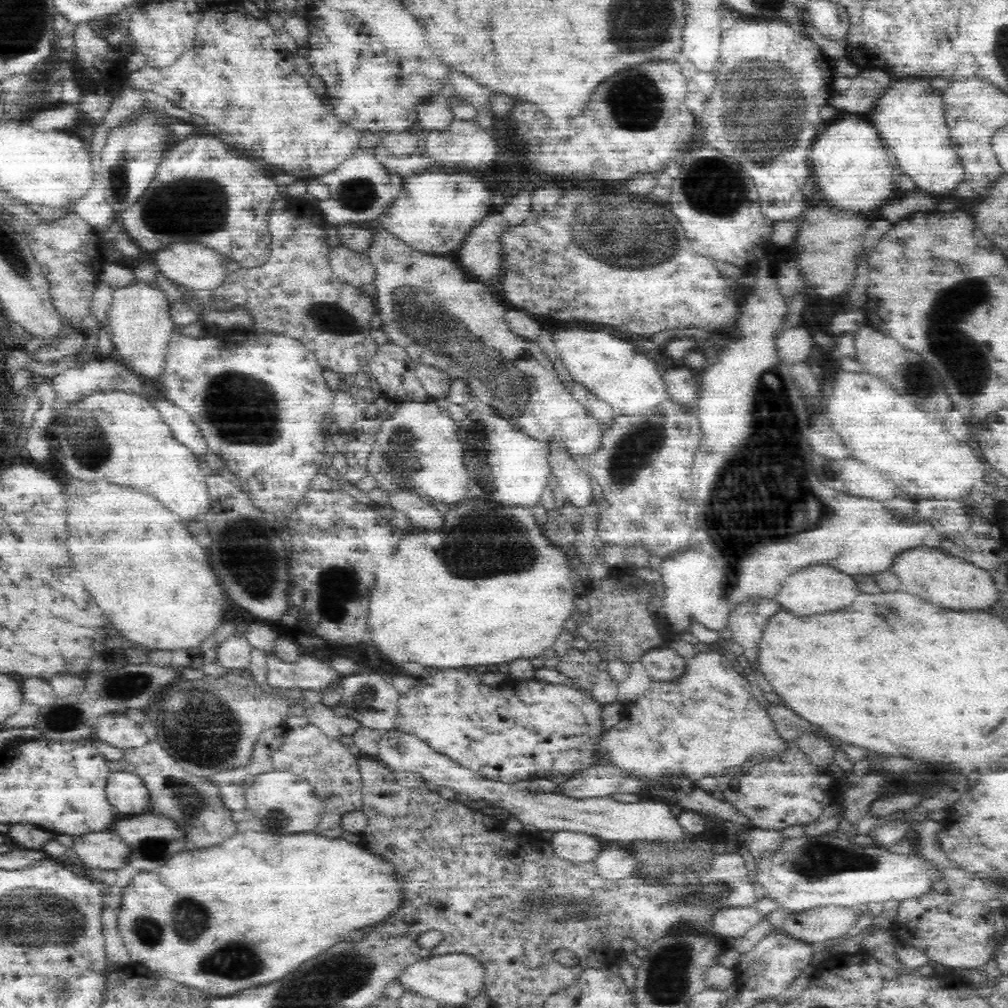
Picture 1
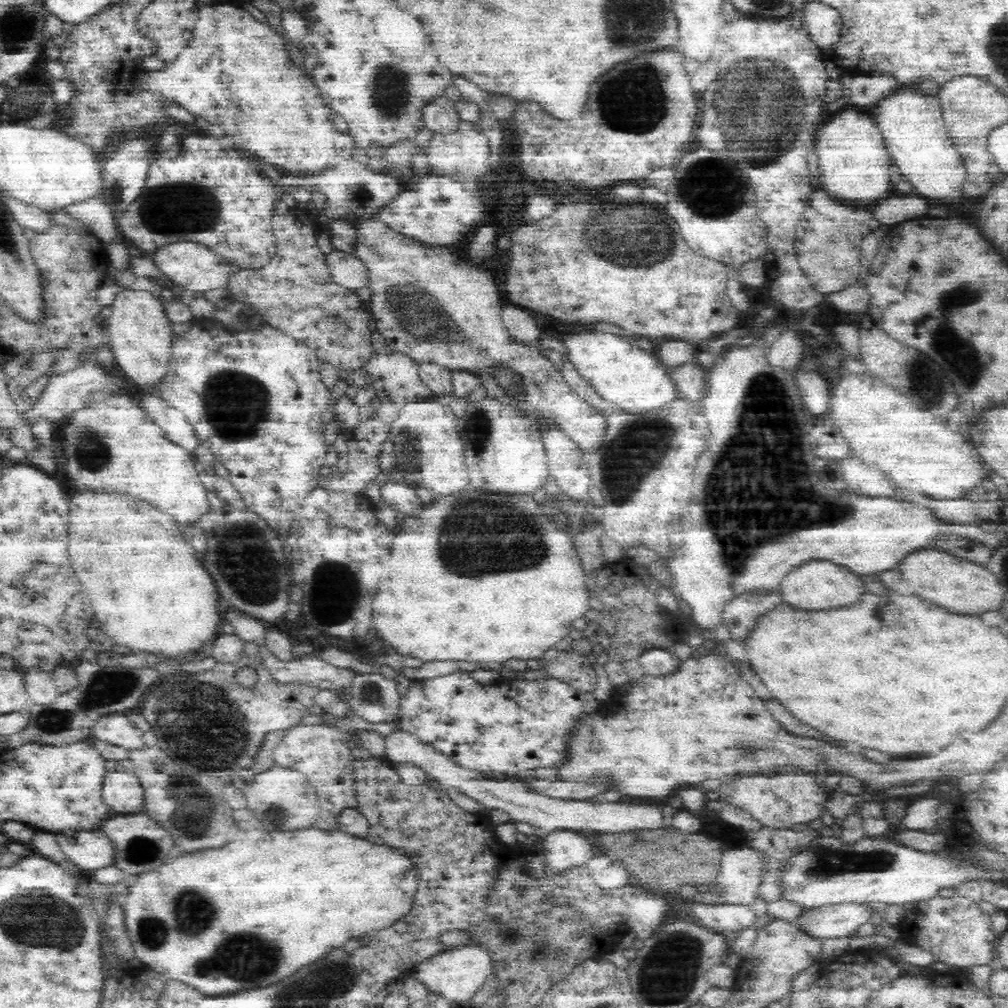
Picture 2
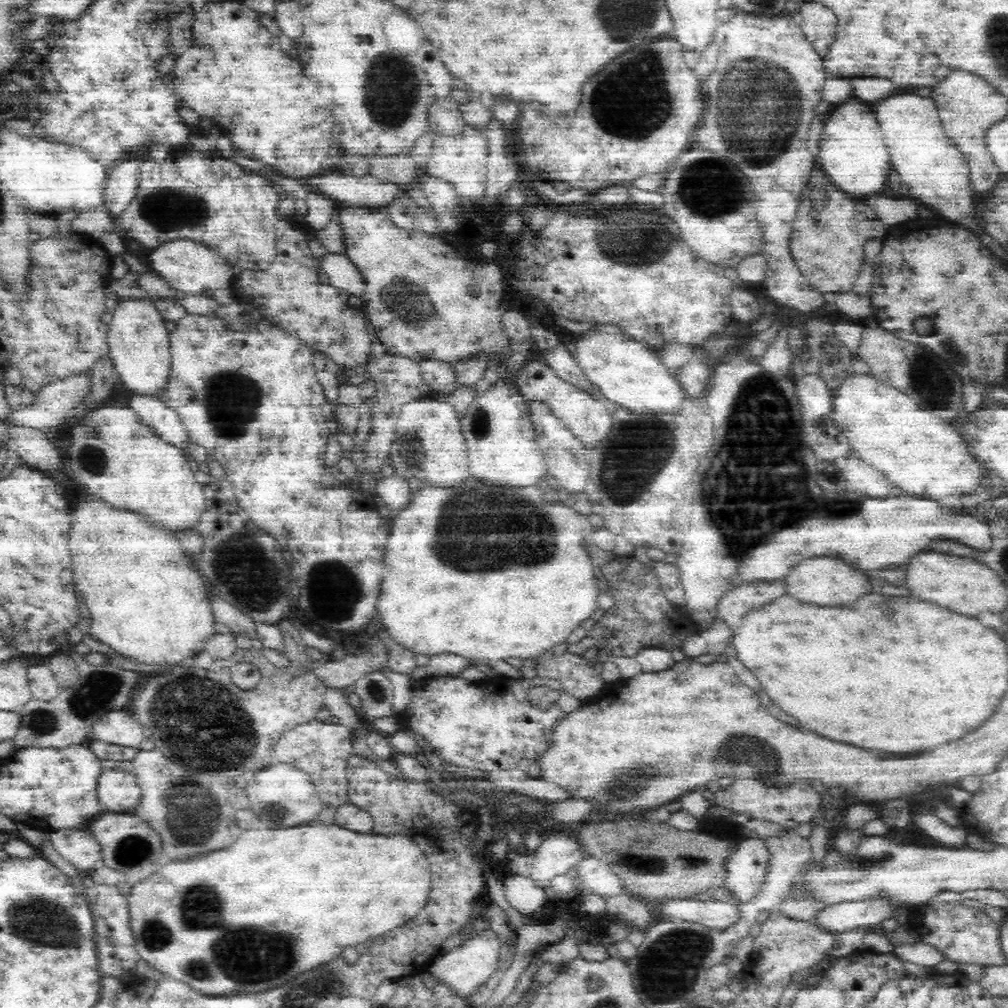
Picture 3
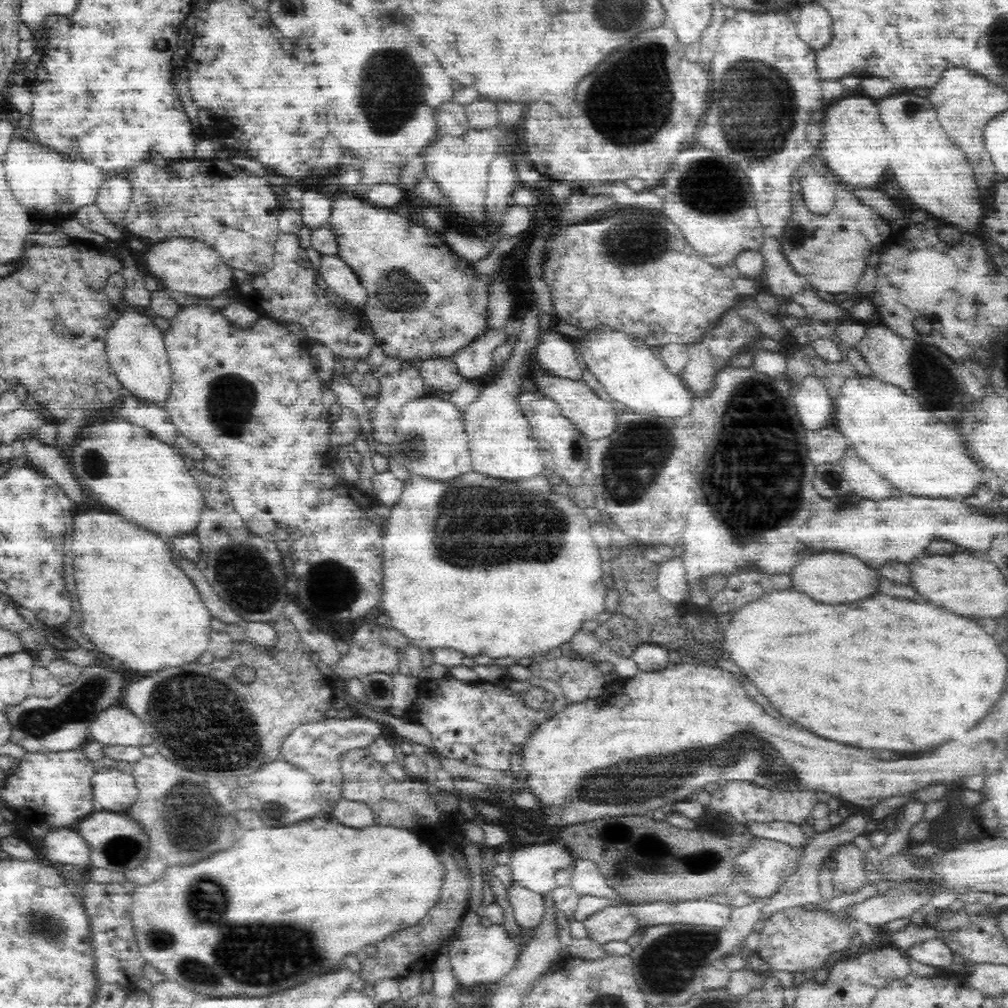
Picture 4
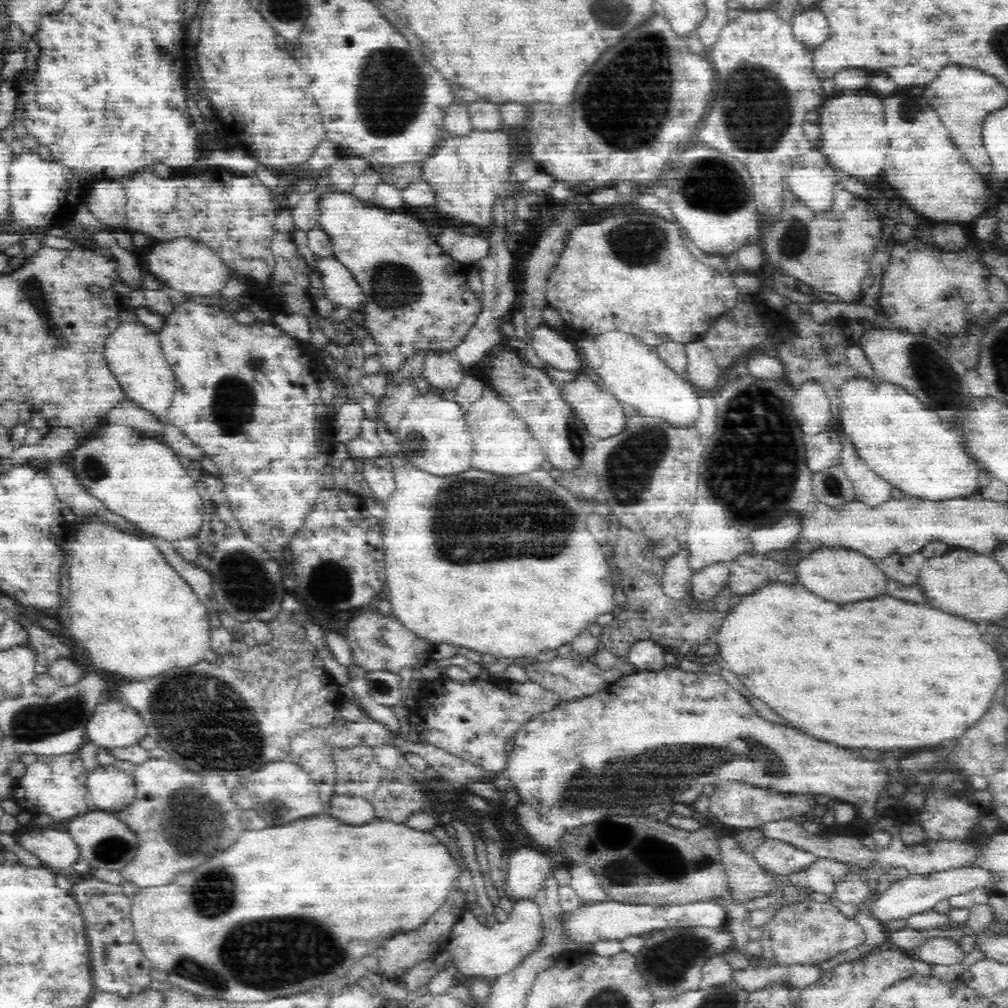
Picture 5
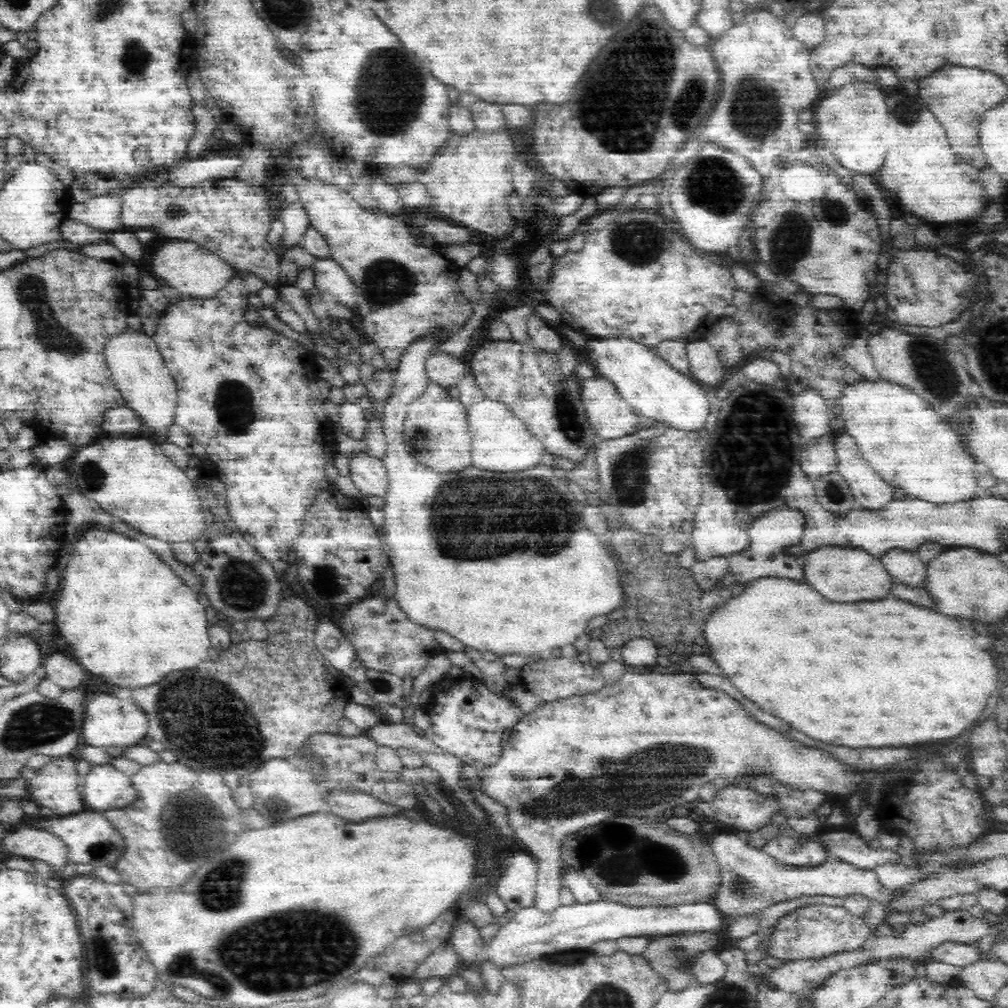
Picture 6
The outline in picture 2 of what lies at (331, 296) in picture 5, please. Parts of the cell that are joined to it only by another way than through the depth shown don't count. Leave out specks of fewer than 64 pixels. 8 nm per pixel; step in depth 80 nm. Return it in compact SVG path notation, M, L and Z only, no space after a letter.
M328 247L327 263L338 284L346 288L367 290L370 280L369 268L356 252Z

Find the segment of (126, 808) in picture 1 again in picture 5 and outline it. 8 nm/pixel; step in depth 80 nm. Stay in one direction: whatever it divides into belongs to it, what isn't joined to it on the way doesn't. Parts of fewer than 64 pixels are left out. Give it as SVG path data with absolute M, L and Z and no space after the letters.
M97 764L92 772L88 773L88 790L93 809L117 812L124 810L133 800L136 800L136 785L128 770L121 770L115 764L102 768Z

